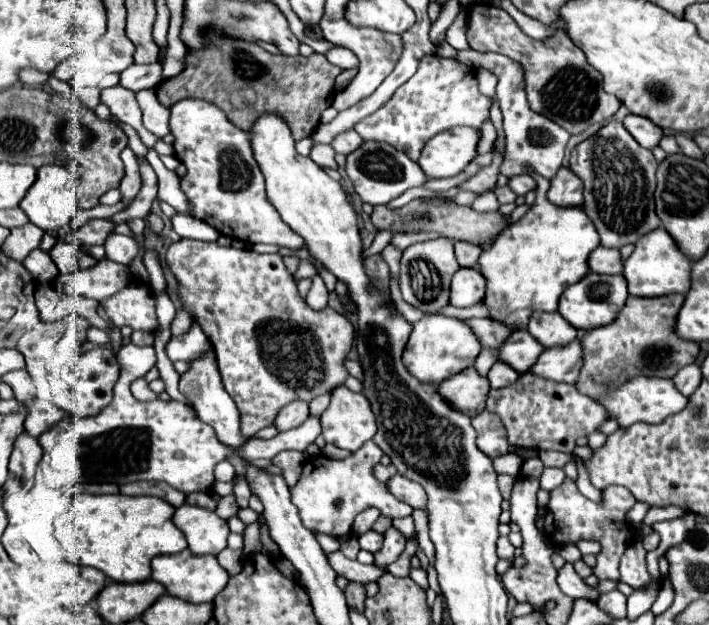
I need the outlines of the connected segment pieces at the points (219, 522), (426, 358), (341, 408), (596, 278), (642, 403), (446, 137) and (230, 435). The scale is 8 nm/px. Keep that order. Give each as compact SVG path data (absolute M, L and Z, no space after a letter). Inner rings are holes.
M182 504L174 512L174 524L184 532L192 554L218 554L226 548L228 524L210 510Z
M430 314L412 326L412 334L402 354L402 362L408 368L408 372L416 376L420 382L440 384L456 372L462 372L464 368L472 366L478 354L478 338L470 332L470 328L466 328L466 324L462 324L462 320L446 318L442 314Z
M346 386L332 390L330 406L320 416L322 436L328 444L356 452L376 434L376 418L364 394L356 394Z
M588 274L578 284L566 288L566 292L560 296L558 312L578 330L594 330L610 324L622 310L626 298L628 298L628 290L626 290L626 278L622 274L616 276Z
M640 376L638 380L630 380L630 384L618 388L618 392L612 392L610 396L600 396L598 400L610 414L610 418L618 418L620 426L630 426L634 422L648 422L648 424L658 424L666 420L672 414L678 414L686 408L688 398L678 392L672 380L662 380L662 378L646 378Z
M452 128L434 136L420 152L418 166L428 178L456 176L476 156L480 134L472 128Z
M208 350L204 354L200 354L198 358L188 362L190 368L180 376L180 392L186 396L186 400L194 406L198 418L206 424L210 424L216 432L216 436L230 446L238 446L242 444L242 434L240 434L240 412L234 404L234 400L228 396L228 392L224 390L220 372L218 372L218 364L214 358L214 352Z

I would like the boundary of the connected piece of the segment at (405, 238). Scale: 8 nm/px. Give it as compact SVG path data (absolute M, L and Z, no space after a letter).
M408 232L408 234L394 234L392 236L392 240L390 240L390 244L394 246L394 248L400 248L400 250L404 250L406 246L410 246L410 244L414 244L414 242L424 242L424 240L430 240L430 238L438 238L438 234L436 232Z

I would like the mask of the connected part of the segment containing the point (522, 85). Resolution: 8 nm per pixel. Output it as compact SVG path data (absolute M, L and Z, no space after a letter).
M472 48L460 50L456 54L456 60L462 60L464 64L470 64L474 70L476 68L488 68L498 78L496 98L498 98L500 110L504 114L504 132L506 132L506 156L504 156L504 162L500 166L500 174L504 174L508 178L516 176L516 174L522 174L522 164L528 164L528 166L534 166L536 172L540 172L544 178L552 180L562 166L564 148L570 140L570 134L562 126L558 126L556 122L552 122L546 116L540 116L538 112L534 112L528 106L524 68L518 62L510 60L508 56L480 54L480 52L474 52Z

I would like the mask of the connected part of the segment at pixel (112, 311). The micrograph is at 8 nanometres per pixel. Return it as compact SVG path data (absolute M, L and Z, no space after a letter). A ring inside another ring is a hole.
M130 276L128 284L110 296L110 300L102 300L100 306L114 328L130 326L132 330L156 332L160 326L156 318L156 298L158 292L152 290L150 284L138 276Z

